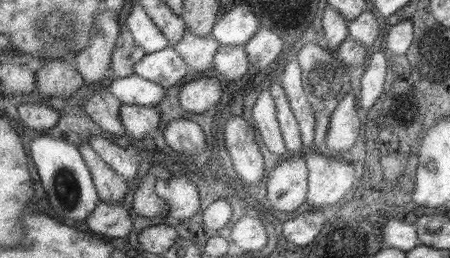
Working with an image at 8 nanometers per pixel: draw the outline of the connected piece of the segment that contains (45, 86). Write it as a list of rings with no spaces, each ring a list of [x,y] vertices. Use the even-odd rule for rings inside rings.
[[[59,57],[46,60],[34,74],[36,89],[48,98],[68,99],[84,82],[82,76]]]

